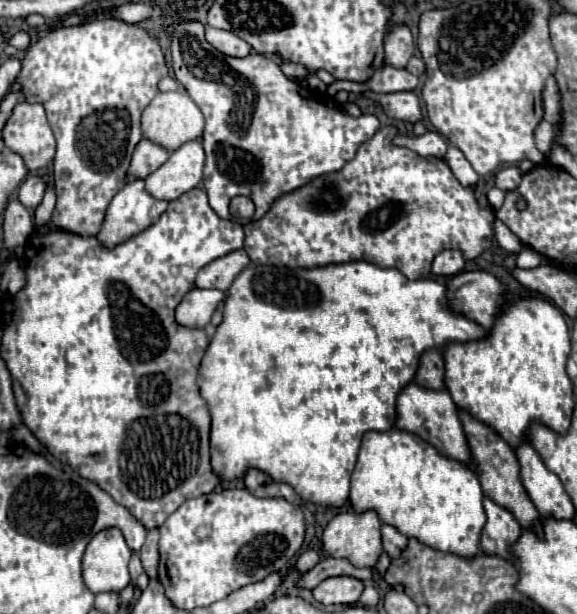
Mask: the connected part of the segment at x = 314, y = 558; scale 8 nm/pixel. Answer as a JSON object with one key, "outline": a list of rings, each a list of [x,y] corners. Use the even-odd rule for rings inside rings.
{"outline":[[[306,550],[306,552],[302,552],[302,554],[298,556],[294,570],[300,572],[300,574],[302,574],[302,572],[308,572],[316,562],[318,562],[318,554],[316,554],[314,550]]]}

